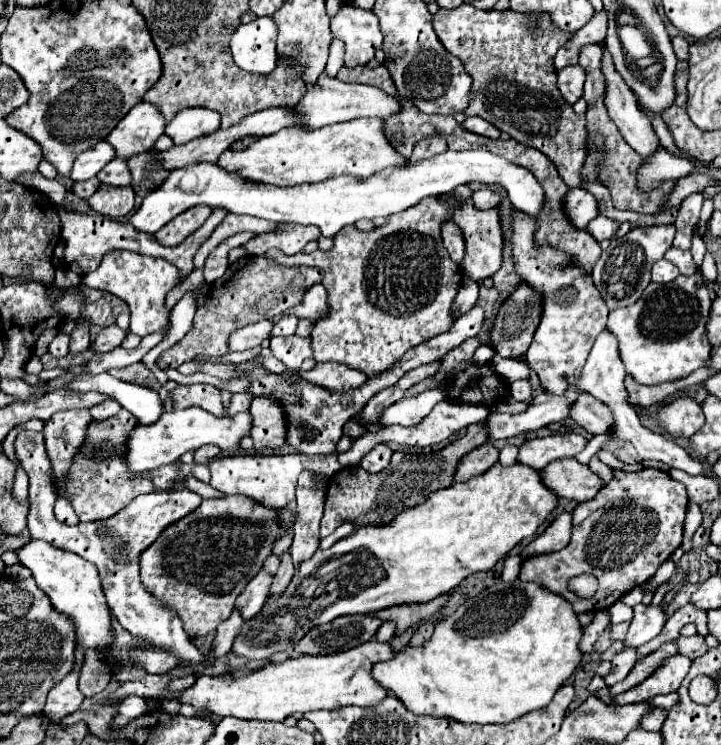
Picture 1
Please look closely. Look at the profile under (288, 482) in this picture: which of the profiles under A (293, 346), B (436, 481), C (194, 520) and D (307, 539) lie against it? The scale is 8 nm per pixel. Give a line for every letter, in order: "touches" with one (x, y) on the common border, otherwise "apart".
A: apart
B: touches (335, 473)
C: touches (252, 501)
D: touches (297, 483)

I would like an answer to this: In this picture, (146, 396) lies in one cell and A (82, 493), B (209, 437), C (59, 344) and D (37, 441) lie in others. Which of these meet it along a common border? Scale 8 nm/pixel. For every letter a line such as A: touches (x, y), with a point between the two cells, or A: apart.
A: touches (131, 414)
B: touches (154, 422)
C: apart
D: apart

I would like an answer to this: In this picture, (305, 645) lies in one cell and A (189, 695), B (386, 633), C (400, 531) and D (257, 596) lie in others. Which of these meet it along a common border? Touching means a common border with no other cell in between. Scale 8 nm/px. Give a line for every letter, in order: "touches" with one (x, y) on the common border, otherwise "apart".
A: touches (334, 653)
B: touches (377, 629)
C: touches (331, 621)
D: apart

